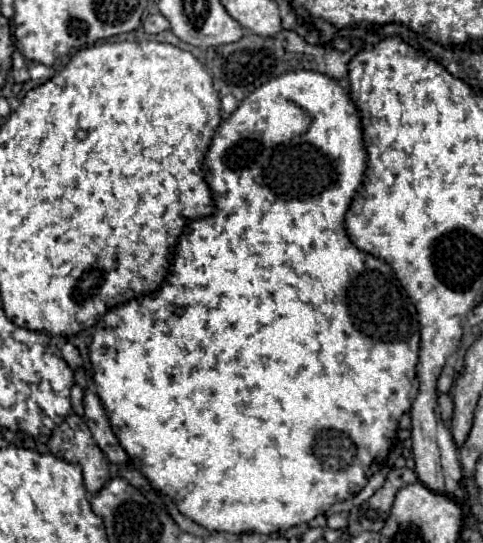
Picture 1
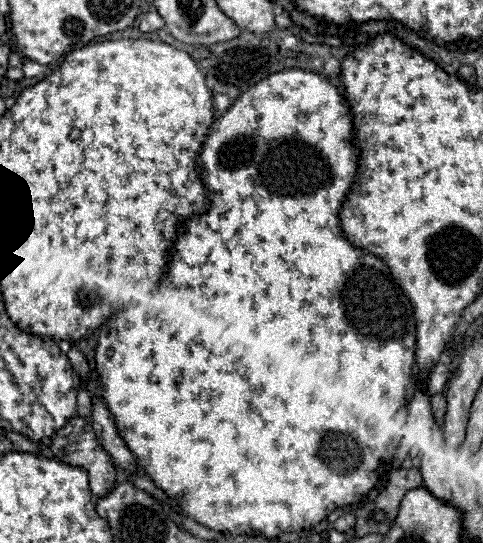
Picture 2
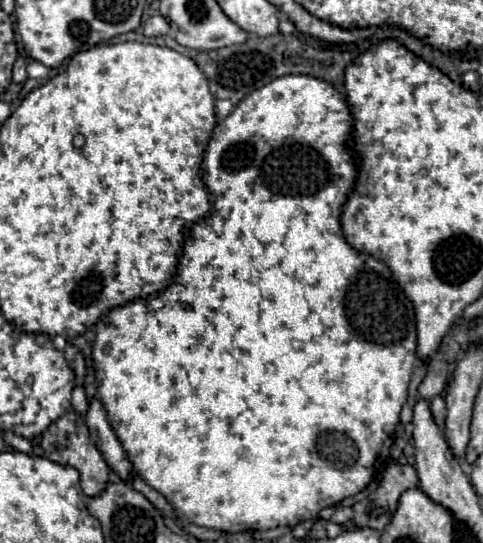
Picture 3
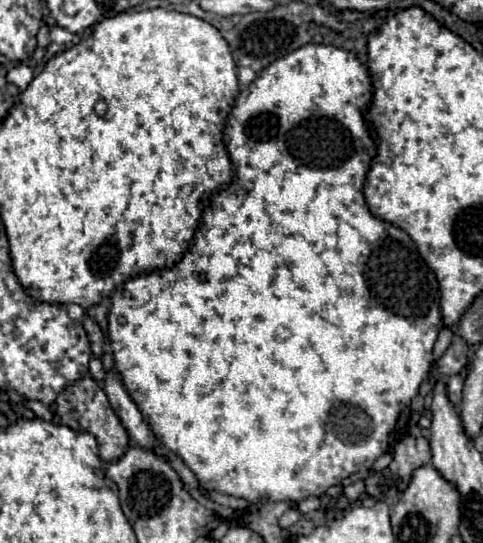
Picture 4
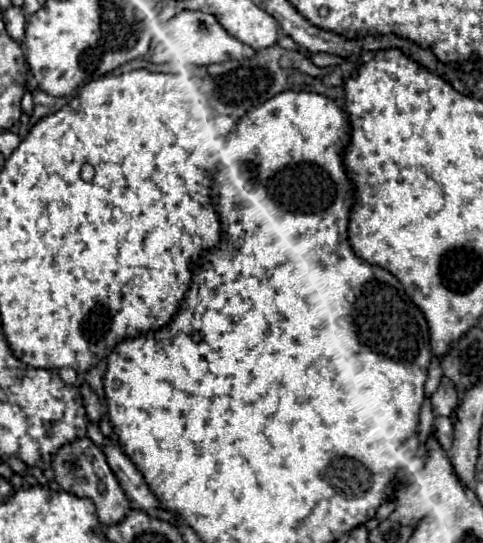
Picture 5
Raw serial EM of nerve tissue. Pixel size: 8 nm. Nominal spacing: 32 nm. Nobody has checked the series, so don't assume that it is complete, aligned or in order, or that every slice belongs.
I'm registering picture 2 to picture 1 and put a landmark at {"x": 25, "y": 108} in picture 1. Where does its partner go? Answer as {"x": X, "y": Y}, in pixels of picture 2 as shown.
{"x": 20, "y": 106}

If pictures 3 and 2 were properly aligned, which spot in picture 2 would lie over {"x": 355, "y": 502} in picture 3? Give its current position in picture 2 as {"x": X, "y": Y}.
{"x": 358, "y": 507}

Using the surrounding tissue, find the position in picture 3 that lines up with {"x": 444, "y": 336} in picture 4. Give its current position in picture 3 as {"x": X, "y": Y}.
{"x": 422, "y": 361}

